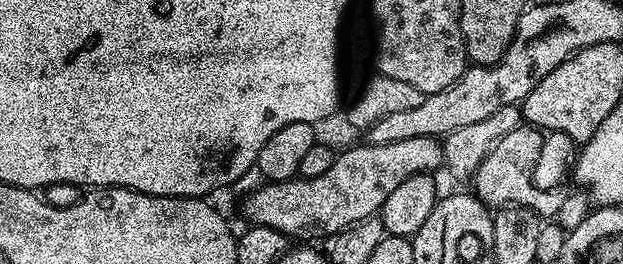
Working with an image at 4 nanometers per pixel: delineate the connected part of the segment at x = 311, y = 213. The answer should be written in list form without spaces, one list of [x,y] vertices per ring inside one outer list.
[[[422,137],[421,139],[405,139],[398,143],[385,143],[384,145],[369,145],[366,143],[360,143],[360,145],[355,145],[352,149],[347,149],[344,153],[340,152],[335,158],[333,167],[329,167],[329,171],[323,172],[321,175],[316,177],[301,177],[294,176],[288,181],[273,181],[270,183],[263,183],[260,189],[255,189],[247,198],[243,201],[243,213],[248,217],[248,222],[251,225],[264,225],[265,227],[273,227],[273,231],[281,231],[288,239],[295,239],[295,237],[300,237],[300,242],[303,243],[315,243],[320,239],[326,239],[329,235],[333,235],[337,231],[342,229],[350,229],[352,225],[355,225],[361,219],[366,217],[374,217],[380,212],[385,203],[385,199],[389,199],[389,195],[393,195],[393,190],[396,189],[401,183],[405,183],[405,179],[410,177],[416,177],[418,173],[430,173],[434,174],[436,172],[435,168],[439,169],[443,164],[443,146],[434,137]]]

